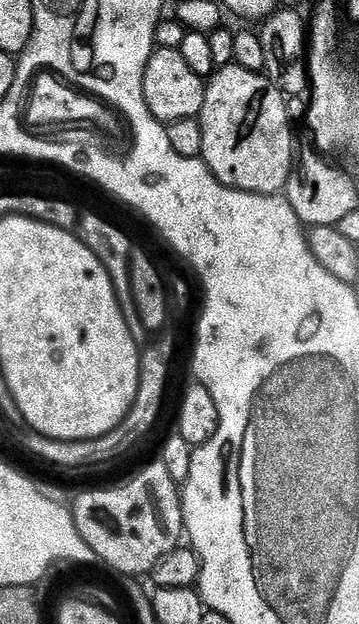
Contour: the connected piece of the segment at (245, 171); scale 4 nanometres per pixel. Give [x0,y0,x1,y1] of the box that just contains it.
[198,65,294,196]

